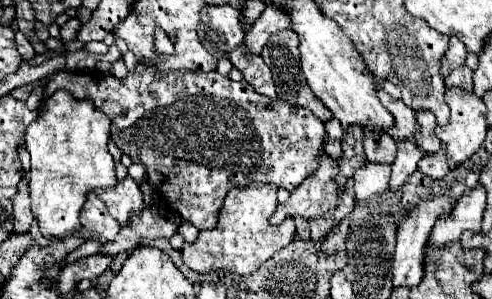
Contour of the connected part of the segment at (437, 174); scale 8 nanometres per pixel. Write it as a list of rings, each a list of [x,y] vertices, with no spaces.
[[[441,146],[439,152],[435,154],[425,154],[423,160],[419,162],[419,170],[431,178],[443,178],[447,172],[449,172],[449,166],[447,166],[447,160],[445,160],[445,150]]]

